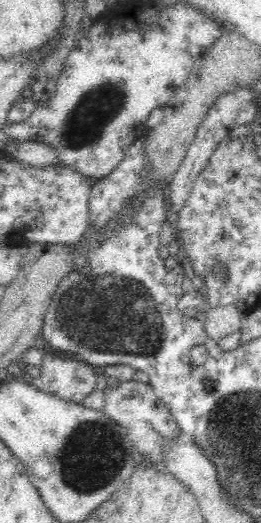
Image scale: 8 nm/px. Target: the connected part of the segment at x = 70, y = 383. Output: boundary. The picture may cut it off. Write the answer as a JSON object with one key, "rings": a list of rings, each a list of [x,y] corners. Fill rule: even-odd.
{"rings":[[[45,353],[39,376],[32,385],[42,393],[63,401],[81,404],[81,401],[97,389],[97,373],[90,365],[78,360],[69,361]]]}

